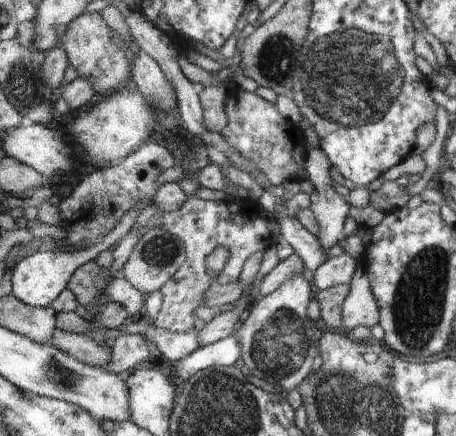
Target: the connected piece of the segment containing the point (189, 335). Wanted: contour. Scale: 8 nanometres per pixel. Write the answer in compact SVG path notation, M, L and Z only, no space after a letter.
M154 325L147 329L146 342L151 342L161 353L162 357L171 363L188 357L199 348L197 332L171 333L167 329L159 329Z

